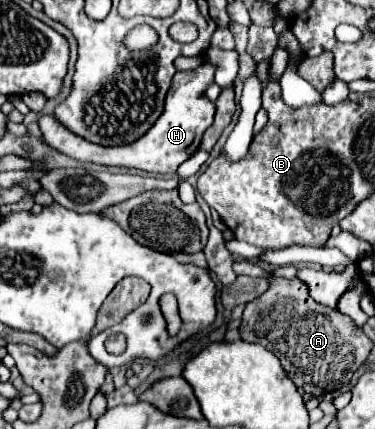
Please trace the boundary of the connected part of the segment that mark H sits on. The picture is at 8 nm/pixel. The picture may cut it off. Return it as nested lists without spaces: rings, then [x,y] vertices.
[[[208,63],[200,65],[194,71],[178,71],[172,79],[172,85],[166,95],[164,111],[158,117],[156,125],[152,125],[152,129],[148,129],[144,137],[140,137],[138,141],[132,141],[132,145],[114,145],[114,147],[92,145],[90,141],[84,141],[84,137],[60,125],[60,121],[56,121],[54,115],[42,115],[38,121],[42,139],[52,149],[76,161],[114,165],[114,167],[134,167],[134,169],[142,169],[148,173],[160,173],[160,175],[176,173],[180,163],[184,163],[188,157],[192,157],[198,151],[200,139],[214,119],[214,103],[204,95],[204,89],[208,87],[208,83],[212,83],[212,79],[214,79],[214,69]]]

